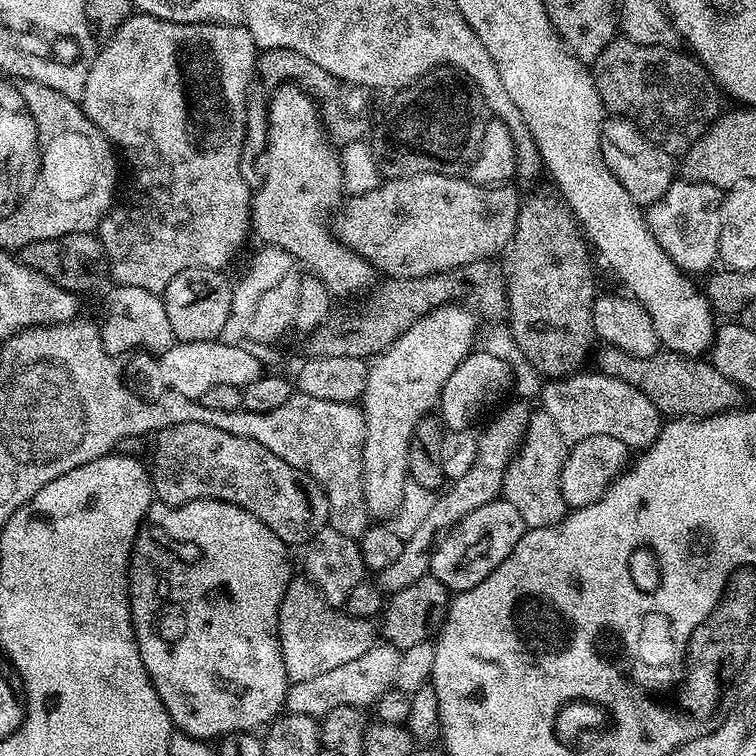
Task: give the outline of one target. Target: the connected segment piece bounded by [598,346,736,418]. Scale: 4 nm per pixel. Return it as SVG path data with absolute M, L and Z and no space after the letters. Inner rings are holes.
M606 346L602 350L598 358L599 371L634 386L650 398L661 415L670 418L711 418L719 415L720 388L732 388L736 385L735 381L702 358L657 354L640 359L620 348Z

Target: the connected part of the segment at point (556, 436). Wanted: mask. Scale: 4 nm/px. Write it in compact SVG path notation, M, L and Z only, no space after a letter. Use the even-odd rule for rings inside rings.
M554 426L529 427L519 454L505 469L503 497L518 507L525 529L546 528L563 523L570 509L561 490L561 473L570 451L566 438Z

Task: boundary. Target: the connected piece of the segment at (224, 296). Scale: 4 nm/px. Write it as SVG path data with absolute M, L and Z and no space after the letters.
M191 268L182 270L166 286L162 294L166 318L170 318L170 330L177 341L192 343L216 340L220 331L233 319L232 284L219 268Z

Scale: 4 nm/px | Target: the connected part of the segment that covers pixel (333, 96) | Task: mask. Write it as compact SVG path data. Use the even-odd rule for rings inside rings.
M267 49L258 60L258 88L260 84L260 88L265 94L271 94L281 85L295 85L311 96L318 105L318 116L326 125L327 135L337 145L340 143L341 146L344 146L353 138L363 137L366 125L364 119L370 101L369 89L361 87L359 84L348 84L347 81L339 80L337 76L326 70L316 72L316 66L304 68L304 80L300 80L300 64L296 64L296 60L300 60L302 57L302 54L298 54L294 50ZM316 80L320 80L320 84L316 84Z

